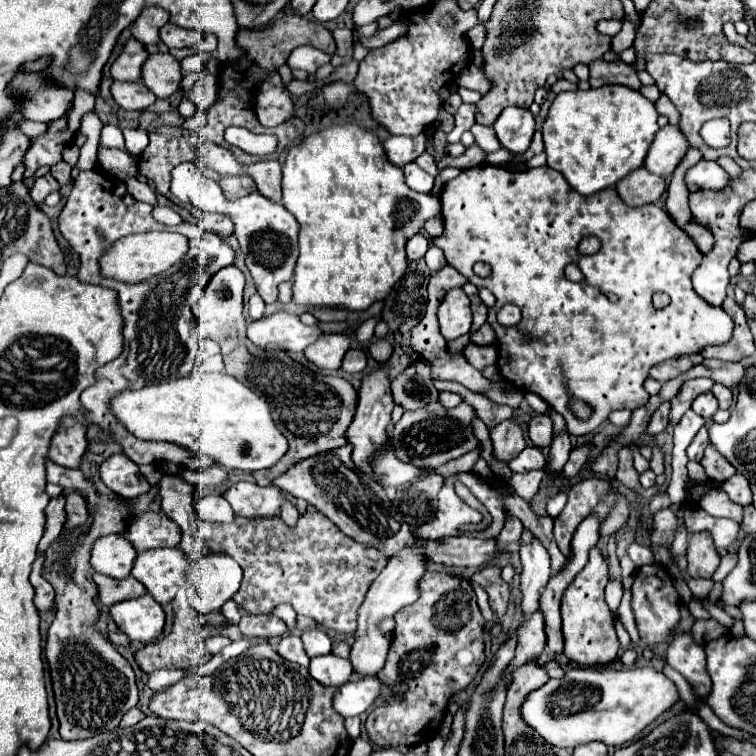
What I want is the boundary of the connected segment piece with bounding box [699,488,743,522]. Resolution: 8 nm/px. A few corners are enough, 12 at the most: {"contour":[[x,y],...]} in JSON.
{"contour":[[715,488],[699,500],[711,516],[741,522],[743,508]]}

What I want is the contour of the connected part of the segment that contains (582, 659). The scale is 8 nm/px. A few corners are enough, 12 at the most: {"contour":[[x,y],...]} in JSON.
{"contour":[[599,548],[563,594],[563,654],[581,666],[615,660]]}

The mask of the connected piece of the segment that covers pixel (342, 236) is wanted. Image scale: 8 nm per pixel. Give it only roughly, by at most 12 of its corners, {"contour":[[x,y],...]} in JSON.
{"contour":[[377,136],[287,152],[293,302],[363,312],[441,216]]}

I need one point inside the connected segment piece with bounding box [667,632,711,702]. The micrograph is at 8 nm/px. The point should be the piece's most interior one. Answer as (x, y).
(683, 655)

